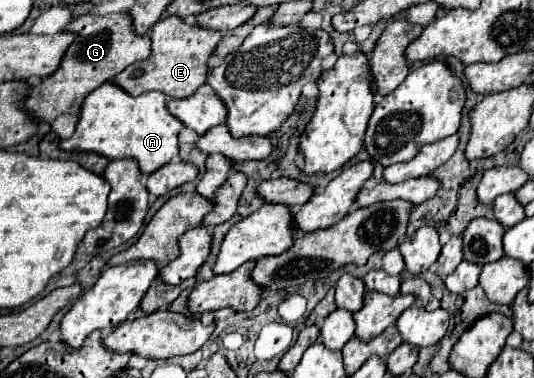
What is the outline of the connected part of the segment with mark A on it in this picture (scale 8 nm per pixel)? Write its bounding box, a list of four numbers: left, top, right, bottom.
[60,81,182,175]

